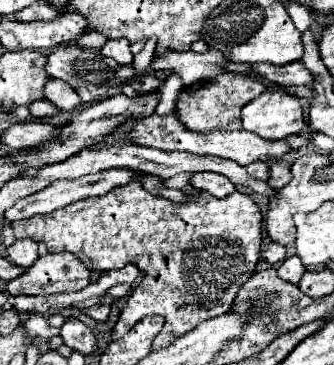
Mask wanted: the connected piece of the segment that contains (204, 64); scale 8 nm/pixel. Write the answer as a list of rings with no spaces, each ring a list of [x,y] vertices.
[[[208,49],[204,53],[194,53],[194,51],[164,51],[164,53],[154,53],[154,59],[150,67],[154,71],[172,71],[178,73],[184,85],[198,83],[204,79],[212,79],[222,75],[222,65],[230,62],[224,59],[220,51]]]

